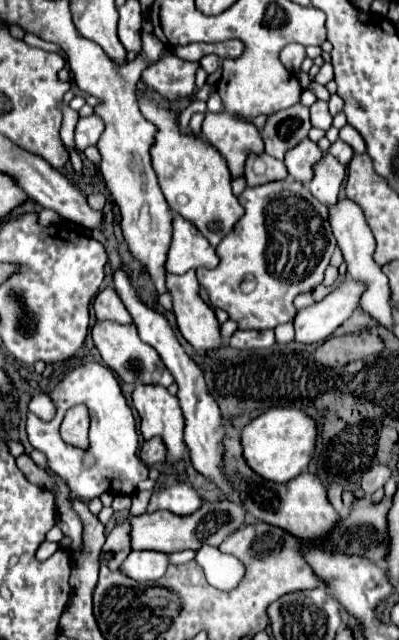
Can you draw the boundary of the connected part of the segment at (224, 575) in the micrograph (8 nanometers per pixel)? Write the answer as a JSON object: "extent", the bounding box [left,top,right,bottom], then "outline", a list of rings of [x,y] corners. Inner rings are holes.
{"extent":[196,544,246,592],"outline":[[[206,544],[196,552],[196,560],[206,574],[208,584],[212,584],[222,592],[234,590],[246,574],[244,564],[236,556],[224,554],[218,548],[212,548]]]}

